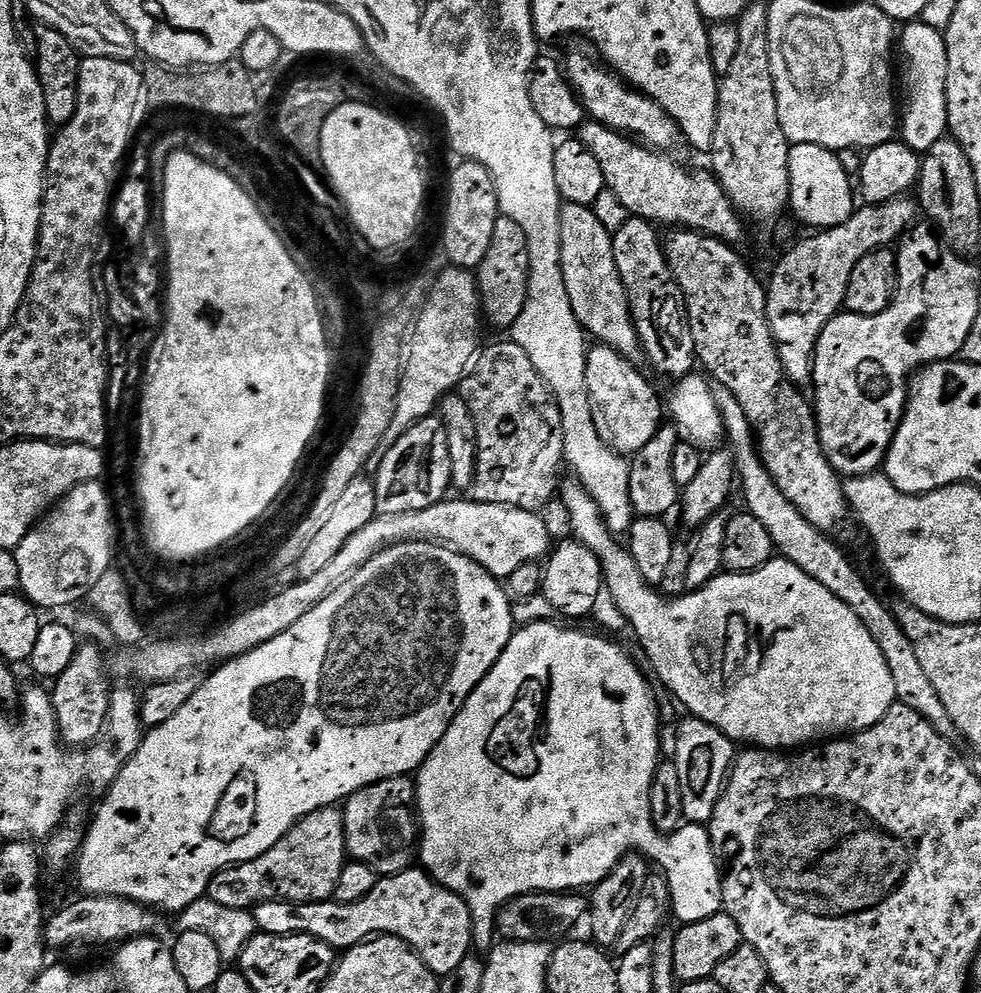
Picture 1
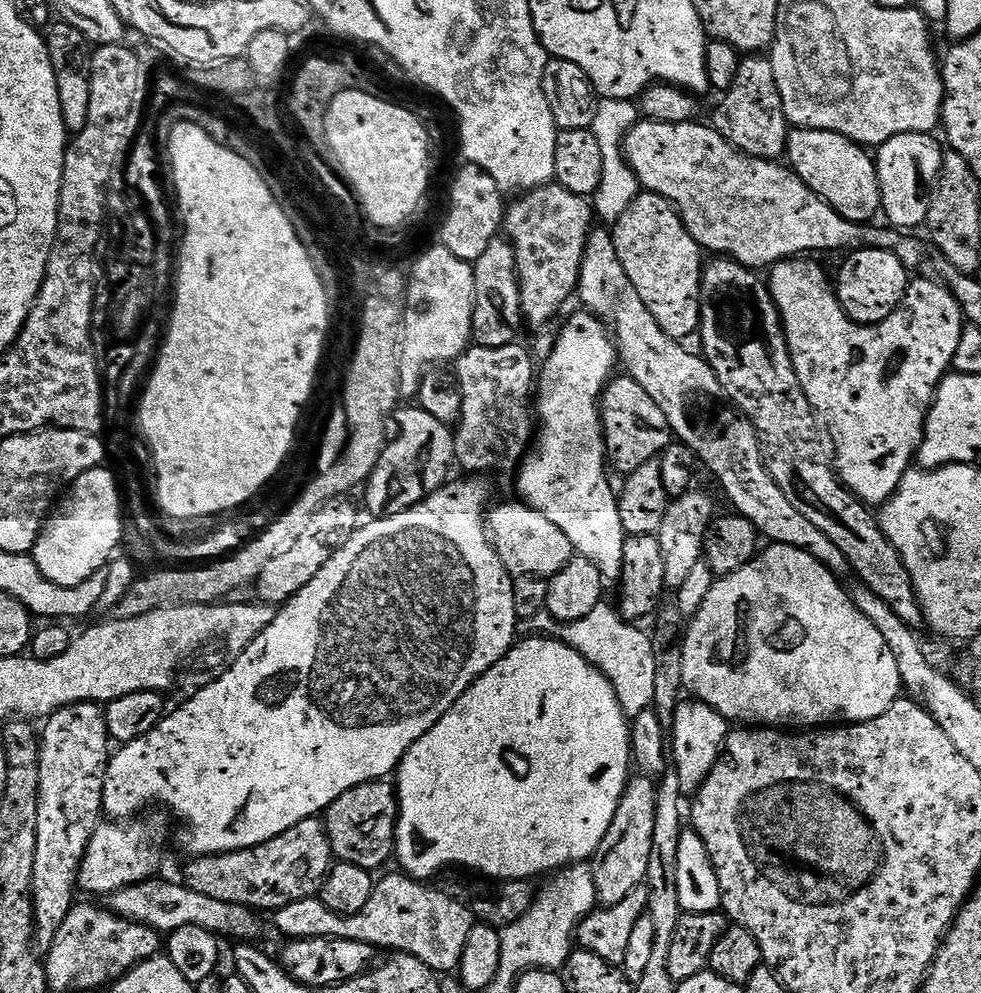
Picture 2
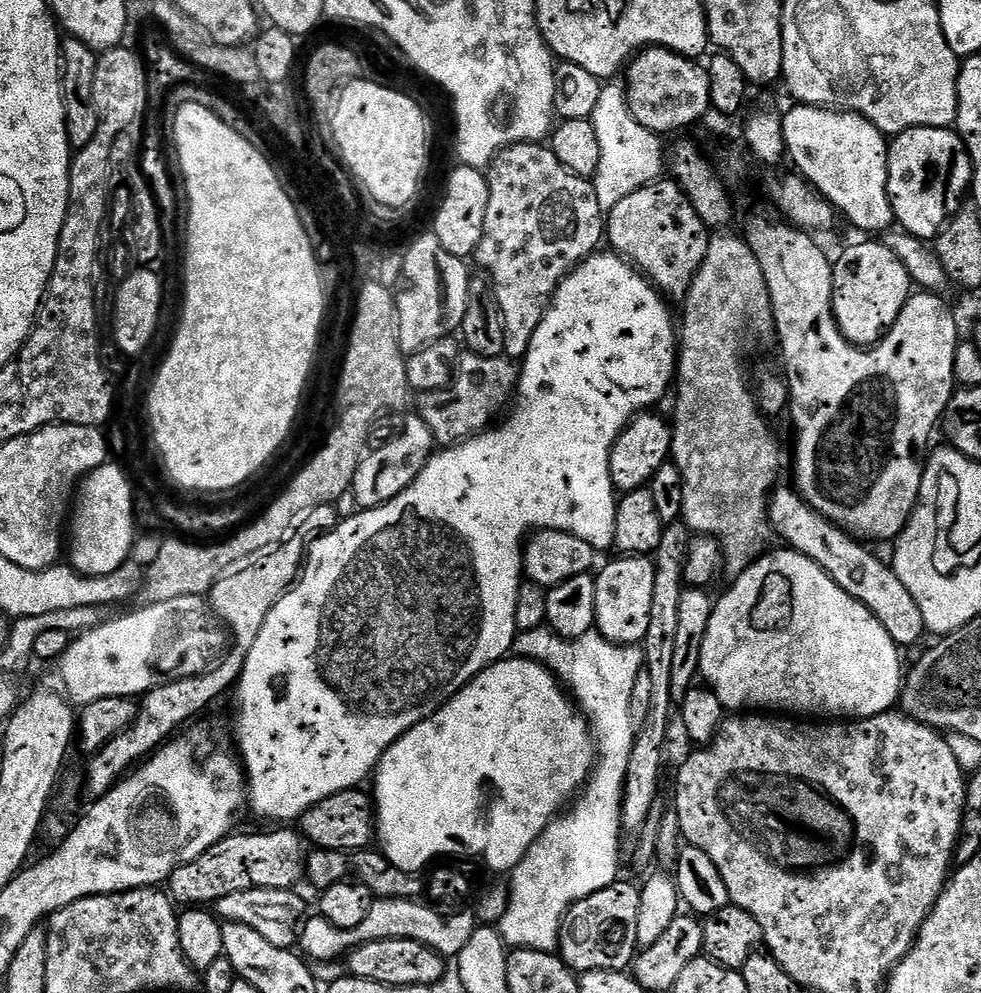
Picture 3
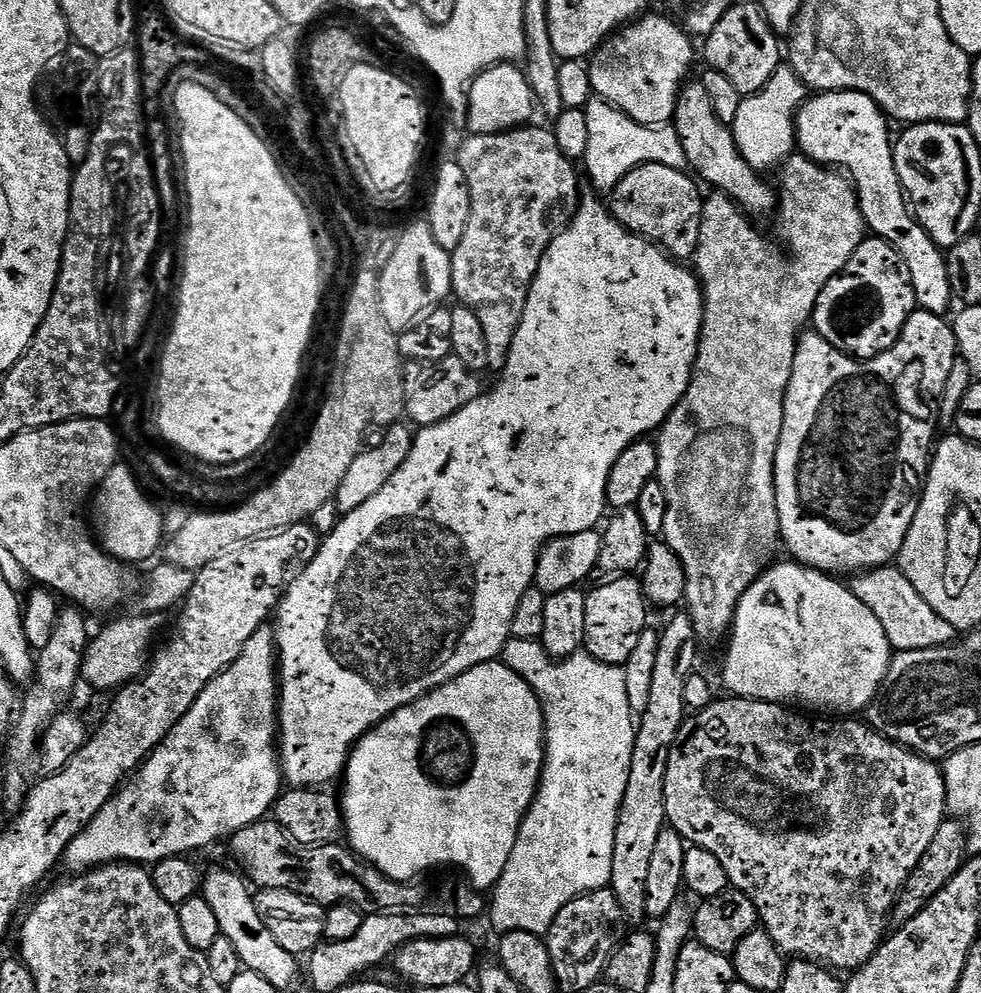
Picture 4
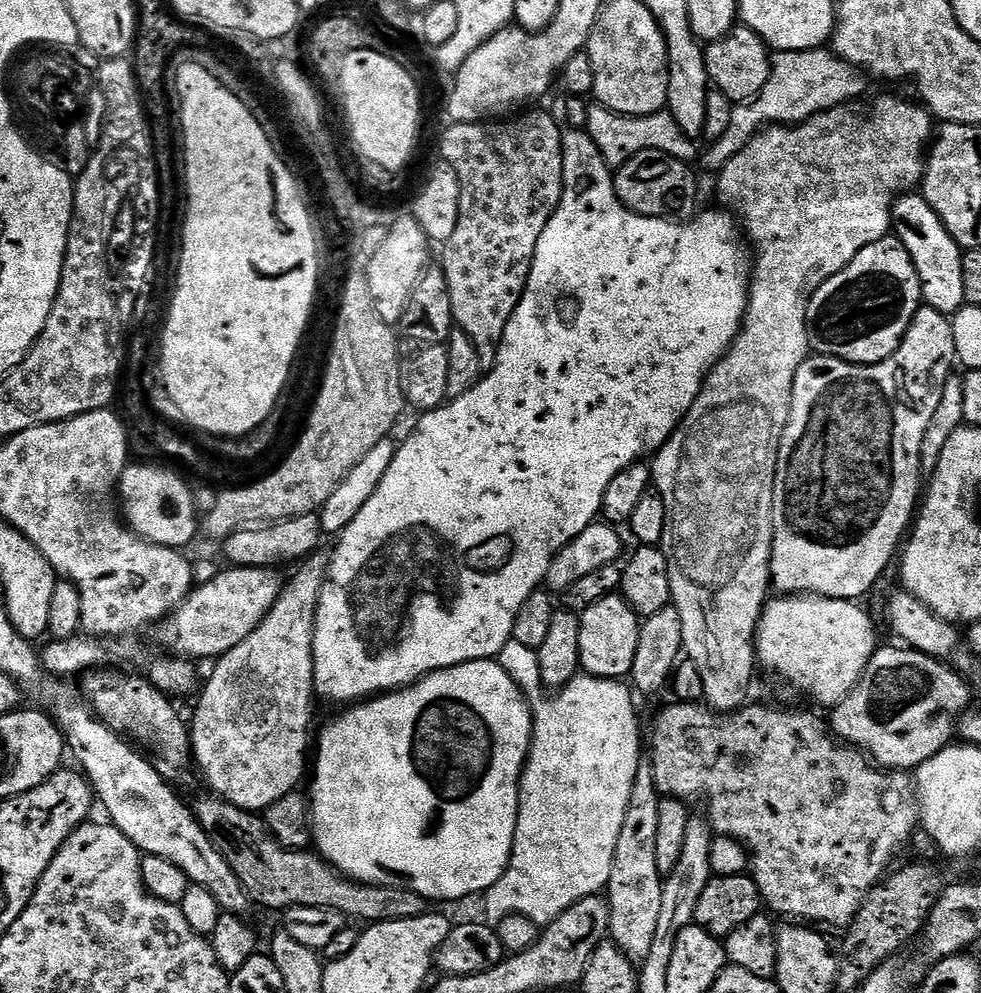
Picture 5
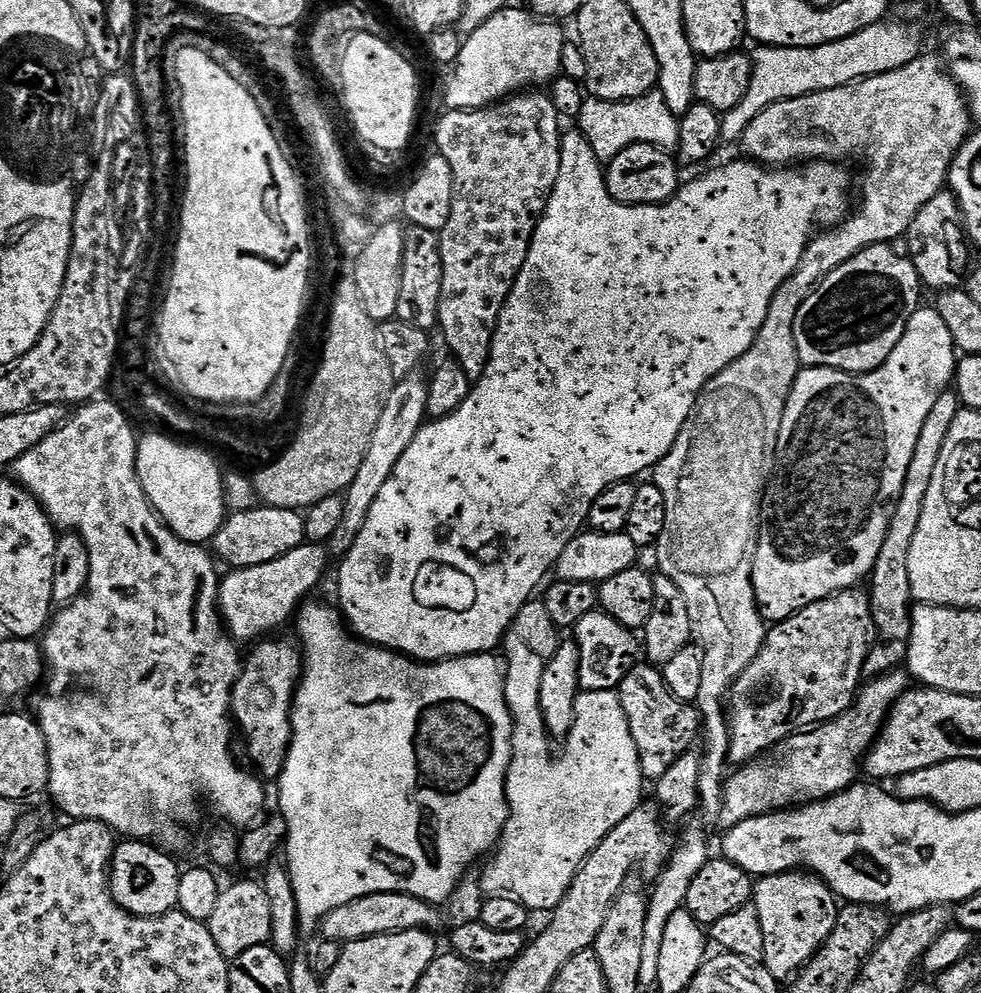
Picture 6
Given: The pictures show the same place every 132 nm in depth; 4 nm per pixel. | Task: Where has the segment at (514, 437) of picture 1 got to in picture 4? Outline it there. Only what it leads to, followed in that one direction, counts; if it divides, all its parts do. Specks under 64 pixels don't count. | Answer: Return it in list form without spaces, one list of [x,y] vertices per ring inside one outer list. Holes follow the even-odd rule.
[[[454,355],[441,360],[420,362],[409,367],[404,377],[404,410],[407,419],[413,425],[427,426],[458,414],[458,410],[462,410],[462,406],[466,406],[480,397],[482,391],[480,379],[481,377],[477,373],[471,372]]]

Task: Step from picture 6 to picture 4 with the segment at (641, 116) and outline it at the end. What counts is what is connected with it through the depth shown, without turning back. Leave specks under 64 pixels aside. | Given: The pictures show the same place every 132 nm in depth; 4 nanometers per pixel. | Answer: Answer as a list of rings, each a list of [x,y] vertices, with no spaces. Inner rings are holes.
[[[599,98],[589,100],[584,113],[590,130],[590,143],[586,145],[582,164],[592,171],[592,180],[596,183],[597,193],[611,193],[626,174],[630,174],[644,163],[661,163],[662,166],[670,166],[678,171],[685,171],[688,168],[686,150],[678,138],[675,127],[634,122],[634,118],[630,118],[626,113],[620,112],[612,104]]]

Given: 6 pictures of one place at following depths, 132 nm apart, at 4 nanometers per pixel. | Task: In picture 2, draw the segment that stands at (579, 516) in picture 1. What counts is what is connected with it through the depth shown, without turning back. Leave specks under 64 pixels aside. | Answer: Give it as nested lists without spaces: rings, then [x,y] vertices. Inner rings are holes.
[[[579,310],[564,324],[564,329],[560,332],[560,337],[555,337],[552,345],[552,351],[547,353],[544,369],[539,369],[538,383],[534,388],[534,412],[538,417],[538,439],[535,441],[534,450],[529,451],[523,457],[522,463],[519,465],[520,477],[516,480],[516,488],[520,491],[519,499],[528,507],[538,510],[542,514],[546,514],[546,518],[550,518],[550,522],[554,522],[554,526],[558,526],[558,530],[562,530],[562,534],[566,534],[566,538],[570,538],[575,555],[584,557],[594,564],[600,571],[605,581],[619,581],[620,571],[622,570],[622,546],[625,542],[625,534],[622,530],[622,518],[618,518],[618,506],[616,505],[617,493],[608,486],[608,478],[604,474],[606,469],[606,449],[604,447],[604,426],[600,423],[600,398],[604,395],[605,388],[608,387],[613,379],[614,373],[618,368],[618,353],[616,345],[610,335],[609,329],[603,320],[593,316],[587,310]],[[772,544],[768,549],[766,548],[757,555],[756,559],[742,566],[742,570],[729,576],[719,577],[713,583],[710,594],[706,594],[706,602],[702,602],[698,614],[691,617],[682,636],[684,688],[692,691],[689,693],[695,699],[716,708],[718,714],[722,714],[725,720],[729,722],[740,720],[736,722],[743,722],[748,726],[756,725],[781,730],[815,730],[821,726],[865,724],[868,720],[878,718],[878,714],[886,714],[886,710],[890,710],[892,703],[901,699],[902,685],[898,674],[898,662],[894,654],[890,654],[890,646],[884,642],[882,634],[878,634],[874,622],[870,622],[866,614],[856,609],[851,595],[846,588],[844,592],[843,586],[836,581],[839,580],[837,575],[829,571],[824,564],[819,564],[809,552],[803,552],[785,544]]]

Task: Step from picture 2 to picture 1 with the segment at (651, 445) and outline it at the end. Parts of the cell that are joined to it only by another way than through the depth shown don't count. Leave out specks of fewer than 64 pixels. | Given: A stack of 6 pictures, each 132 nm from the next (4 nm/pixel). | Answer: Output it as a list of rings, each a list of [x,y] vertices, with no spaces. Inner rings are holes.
[[[597,343],[587,349],[588,361],[586,362],[586,390],[590,398],[590,406],[594,414],[594,426],[598,426],[598,434],[607,448],[613,448],[625,458],[636,455],[654,434],[662,426],[660,412],[662,416],[662,400],[656,397],[656,392],[652,389],[652,384],[636,369],[637,365],[631,360],[627,360],[618,350],[608,348],[605,344]]]

